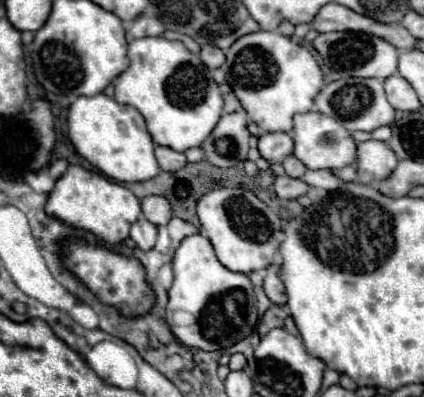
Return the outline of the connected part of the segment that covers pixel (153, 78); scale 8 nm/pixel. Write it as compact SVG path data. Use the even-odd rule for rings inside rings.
M164 37L132 39L128 43L126 57L130 65L116 77L114 99L118 103L132 105L142 113L148 125L148 133L156 145L164 145L180 153L190 147L200 147L202 141L210 135L210 129L214 129L214 125L218 123L218 117L222 115L222 95L218 91L216 81L210 77L206 65L202 65L200 57L190 53L180 41L168 41Z

